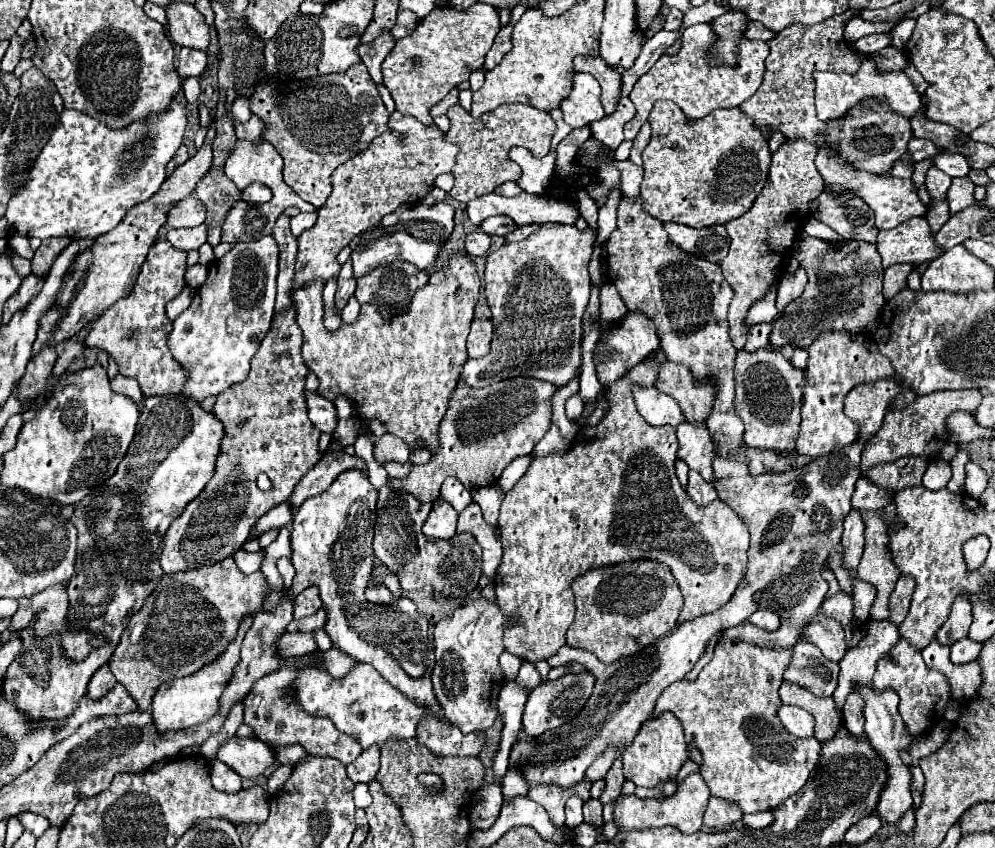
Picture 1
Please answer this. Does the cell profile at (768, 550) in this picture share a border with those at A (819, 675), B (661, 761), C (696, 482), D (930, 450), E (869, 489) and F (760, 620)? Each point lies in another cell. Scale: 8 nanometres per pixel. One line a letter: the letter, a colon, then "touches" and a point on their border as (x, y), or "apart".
A: touches (817, 646)
B: touches (635, 734)
C: touches (716, 491)
D: touches (869, 438)
E: touches (851, 497)
F: touches (761, 627)

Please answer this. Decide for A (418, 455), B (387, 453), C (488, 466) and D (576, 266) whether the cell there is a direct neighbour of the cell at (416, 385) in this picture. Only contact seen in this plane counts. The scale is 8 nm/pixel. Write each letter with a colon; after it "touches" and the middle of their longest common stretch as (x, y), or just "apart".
A: touches (423, 444)
B: touches (400, 438)
C: touches (442, 418)
D: touches (461, 369)

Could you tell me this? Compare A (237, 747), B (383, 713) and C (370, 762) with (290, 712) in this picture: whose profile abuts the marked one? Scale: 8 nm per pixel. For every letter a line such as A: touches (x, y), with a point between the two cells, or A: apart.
A: touches (263, 741)
B: touches (318, 716)
C: touches (355, 759)

